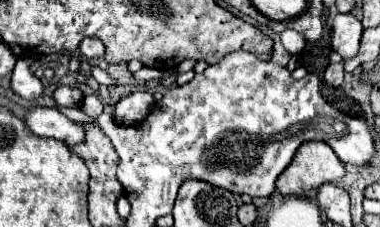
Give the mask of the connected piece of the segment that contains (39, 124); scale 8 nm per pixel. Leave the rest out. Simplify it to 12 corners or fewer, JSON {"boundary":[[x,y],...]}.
{"boundary":[[32,109],[26,125],[34,135],[70,147],[86,137],[80,123],[58,109]]}

